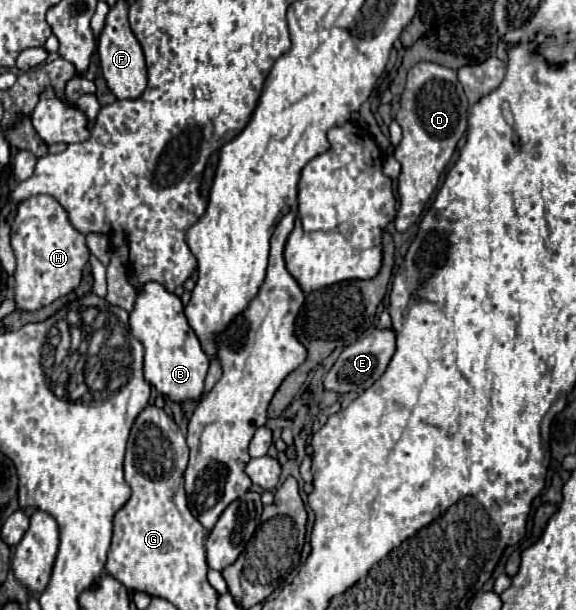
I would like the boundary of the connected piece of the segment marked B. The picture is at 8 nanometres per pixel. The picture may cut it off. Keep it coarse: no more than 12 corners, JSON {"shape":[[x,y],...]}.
{"shape":[[161,283],[129,313],[145,379],[177,403],[201,399],[209,357],[181,299]]}

